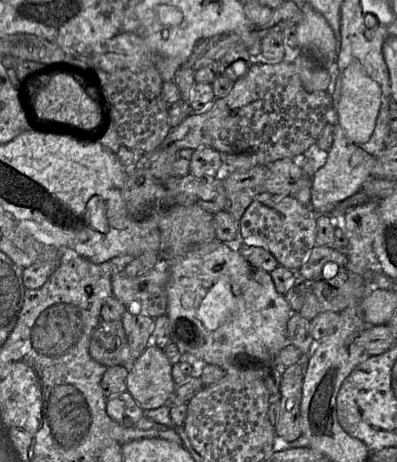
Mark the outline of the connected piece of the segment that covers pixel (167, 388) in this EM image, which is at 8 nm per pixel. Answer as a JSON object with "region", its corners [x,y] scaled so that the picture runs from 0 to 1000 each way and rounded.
{"region":[[[380,742],[325,799],[320,848],[370,890],[426,874],[441,842],[433,788],[411,755]]]}

